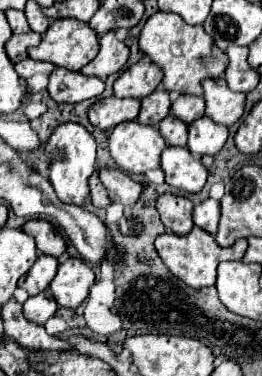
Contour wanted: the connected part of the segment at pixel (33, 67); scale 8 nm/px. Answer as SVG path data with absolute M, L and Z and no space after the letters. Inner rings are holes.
M24 59L20 63L16 63L16 73L22 77L22 79L30 79L32 75L36 73L52 73L54 71L54 65L52 63L44 63L44 61L32 61L32 59Z

